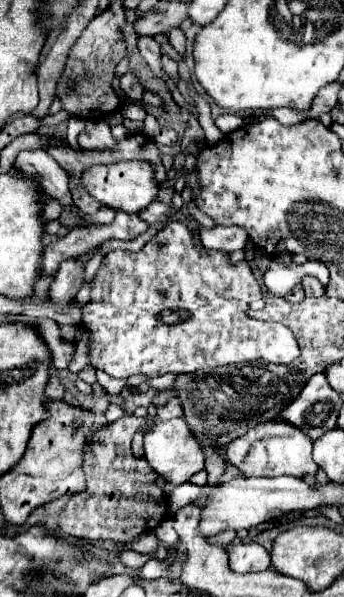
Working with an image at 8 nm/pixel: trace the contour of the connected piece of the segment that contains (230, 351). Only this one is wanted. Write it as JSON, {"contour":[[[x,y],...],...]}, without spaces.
{"contour":[[[171,221],[167,223],[165,229],[161,229],[141,251],[133,253],[133,251],[111,251],[105,255],[95,279],[93,279],[93,291],[91,291],[91,301],[89,305],[85,305],[83,309],[83,327],[89,333],[89,341],[91,341],[91,365],[109,373],[111,377],[119,377],[119,379],[129,379],[131,375],[143,373],[147,377],[159,377],[165,373],[195,373],[199,369],[213,369],[213,367],[221,367],[221,365],[233,365],[233,363],[251,363],[251,361],[267,361],[267,363],[277,363],[277,365],[289,365],[299,357],[299,347],[297,341],[291,333],[291,329],[287,329],[281,323],[265,323],[265,321],[255,321],[247,315],[249,303],[255,299],[263,297],[261,285],[255,279],[251,265],[247,261],[239,261],[239,263],[231,263],[229,253],[225,251],[217,251],[217,249],[205,249],[205,253],[197,251],[195,245],[195,237],[197,233],[181,223],[181,221]]]}

